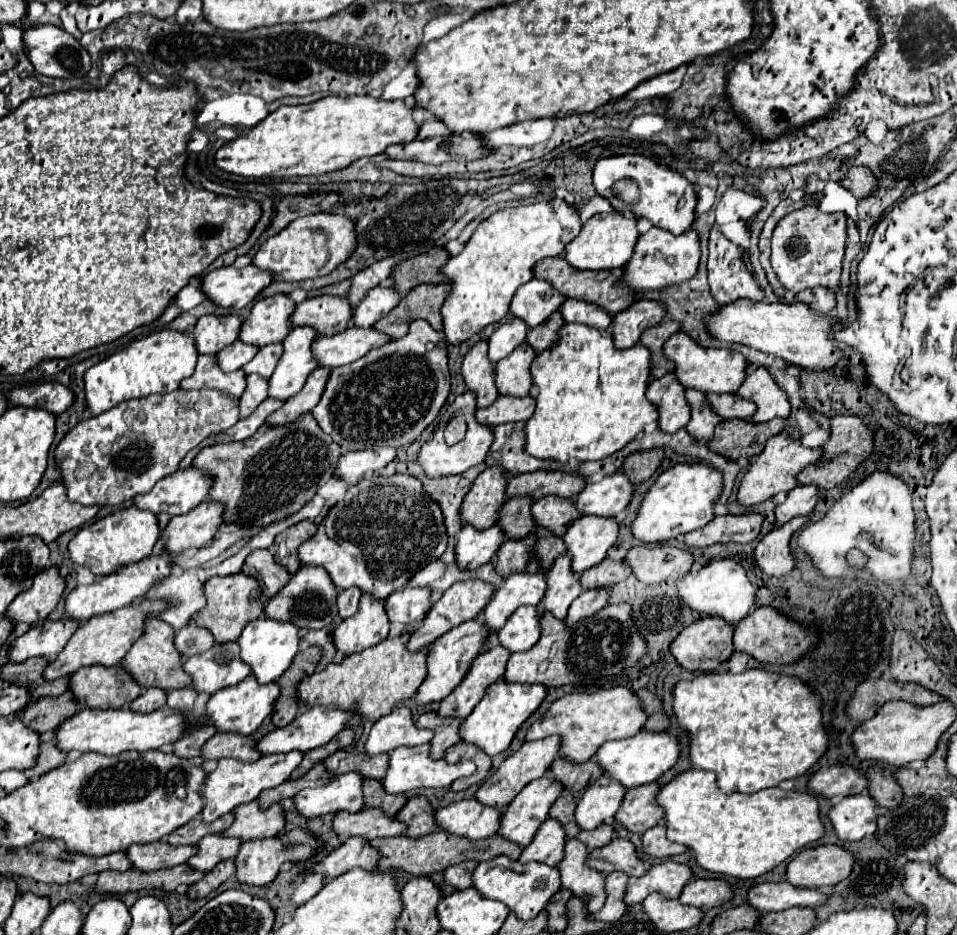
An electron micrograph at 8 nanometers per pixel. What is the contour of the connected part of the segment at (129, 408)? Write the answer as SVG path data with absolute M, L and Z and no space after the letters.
M176 389L164 395L122 401L122 405L80 421L56 447L56 463L62 471L62 483L68 487L68 499L82 505L120 505L138 493L148 493L156 481L174 473L184 455L212 433L222 433L238 423L238 399L216 389Z

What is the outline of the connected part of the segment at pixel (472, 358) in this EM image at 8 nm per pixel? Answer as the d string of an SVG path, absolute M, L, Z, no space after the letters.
M478 341L464 357L462 375L470 391L478 393L478 407L490 407L498 393L496 365L488 359L488 341Z

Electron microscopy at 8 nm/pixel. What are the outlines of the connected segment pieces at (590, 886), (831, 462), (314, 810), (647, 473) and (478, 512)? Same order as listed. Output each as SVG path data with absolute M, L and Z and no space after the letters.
M568 839L566 855L558 865L558 869L562 875L562 887L570 887L570 891L574 891L576 897L586 899L588 911L596 913L602 909L606 901L606 891L604 891L606 873L592 869L586 863L586 857L588 857L588 847L582 845L580 839Z
M834 417L832 423L832 437L830 441L822 447L824 449L824 455L818 463L814 465L808 465L800 475L798 475L798 481L800 483L812 483L812 485L818 485L820 489L832 489L836 485L840 485L844 479L848 479L848 475L862 463L866 461L870 455L872 455L872 449L874 449L874 433L858 419L858 417Z
M356 771L336 775L324 787L300 791L294 797L296 809L304 817L318 817L318 815L338 813L338 811L356 813L364 807L362 783L364 783L364 777Z
M650 449L650 451L632 453L630 457L626 457L622 469L630 477L632 483L640 485L642 481L650 479L656 473L656 469L662 465L664 457L666 457L664 449Z
M496 465L496 467L488 467L486 471L482 471L476 477L470 493L464 499L464 505L462 505L464 523L470 523L474 527L490 527L490 525L494 525L498 521L498 517L500 517L500 507L506 503L506 483L508 481L506 481L506 469L504 467Z

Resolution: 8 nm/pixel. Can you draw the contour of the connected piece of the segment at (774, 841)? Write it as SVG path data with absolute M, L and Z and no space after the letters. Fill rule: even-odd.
M690 769L676 775L660 789L658 803L666 811L670 841L694 849L702 869L738 879L764 875L796 851L824 837L820 805L812 793L784 791L780 787L762 789L752 795L722 793L712 771Z

